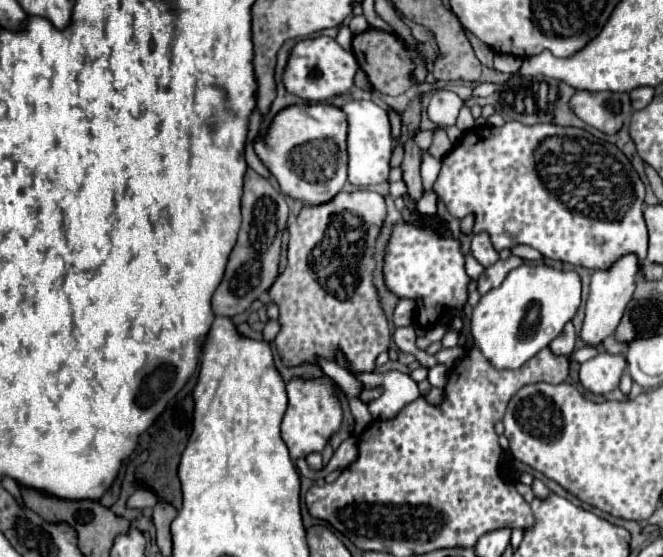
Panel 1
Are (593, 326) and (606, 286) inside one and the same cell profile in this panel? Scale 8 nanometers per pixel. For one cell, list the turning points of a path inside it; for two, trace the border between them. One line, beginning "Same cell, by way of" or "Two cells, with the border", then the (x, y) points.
Same cell, by way of (595, 324)

